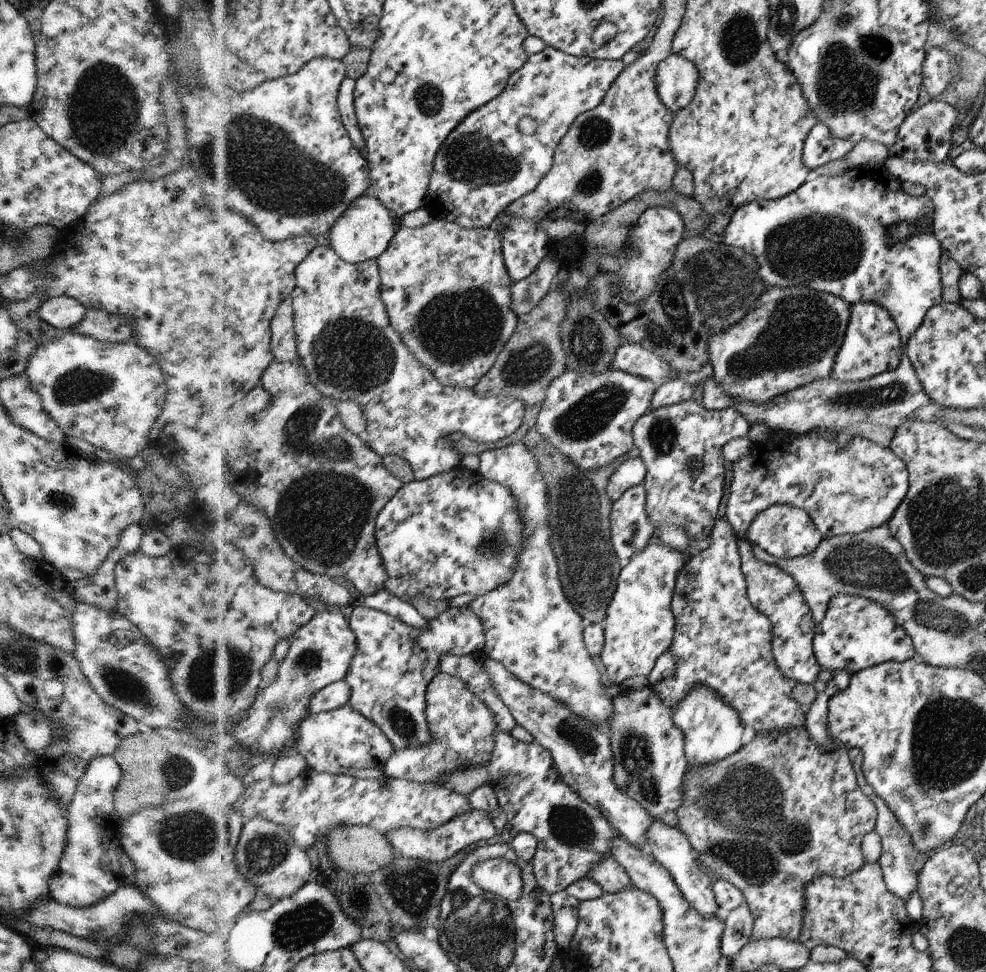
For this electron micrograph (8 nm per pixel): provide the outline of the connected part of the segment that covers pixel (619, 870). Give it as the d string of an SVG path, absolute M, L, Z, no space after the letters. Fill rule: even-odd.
M602 858L589 876L601 886L604 893L616 894L633 887L627 870L615 858Z

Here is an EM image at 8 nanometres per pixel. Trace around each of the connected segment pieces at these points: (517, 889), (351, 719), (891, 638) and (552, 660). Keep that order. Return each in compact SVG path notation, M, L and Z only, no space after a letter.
M493 858L472 868L472 880L480 890L515 901L523 889L522 870L506 858Z
M352 704L320 714L310 713L300 722L300 730L295 740L296 749L308 759L309 767L321 773L348 774L369 768L384 769L386 763L397 752L380 725L370 720Z
M845 594L836 595L834 599L831 599L824 618L815 632L814 651L820 668L832 672L848 670L850 673L857 673L888 661L904 662L916 657L911 636L908 636L908 633L896 624L895 616L892 616L887 608L863 596Z
M522 442L489 450L480 454L478 472L488 480L504 484L512 492L516 512L520 512L524 524L516 572L506 584L468 604L483 623L486 633L483 652L504 664L508 672L513 672L524 684L562 702L572 714L594 726L608 728L614 714L613 700L608 698L600 680L602 676L588 654L583 635L587 623L578 609L572 608L563 591L559 561L552 550L552 530L548 526L548 488L538 472L534 454Z

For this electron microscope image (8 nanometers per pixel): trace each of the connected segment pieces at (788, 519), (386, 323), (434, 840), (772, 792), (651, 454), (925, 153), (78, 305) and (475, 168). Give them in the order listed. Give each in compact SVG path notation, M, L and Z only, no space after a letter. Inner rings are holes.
M773 504L755 516L748 528L746 539L777 559L792 559L814 552L822 542L823 535L805 509L793 505Z
M331 244L319 245L299 266L292 298L300 358L311 381L328 397L359 402L368 416L368 434L363 438L388 460L393 455L406 458L411 462L418 481L452 472L463 464L463 456L452 442L454 433L462 432L476 442L488 444L510 436L523 423L524 403L520 400L504 395L480 396L467 387L446 386L431 368L418 360L402 334L392 326L383 298L379 259L352 264L344 260Z
M471 809L466 814L436 830L426 831L408 826L390 832L387 837L392 842L392 846L397 849L398 854L410 858L422 858L428 862L446 862L446 860L454 858L460 850L464 850L476 842L482 842L482 839L492 838L495 834L496 829L492 825L491 816L484 810Z
M802 724L798 728L790 728L788 732L782 732L782 734L780 732L760 732L738 752L734 752L732 756L728 756L720 762L712 762L712 764L698 766L698 768L688 766L687 772L684 774L683 791L684 798L676 812L676 816L679 817L678 828L687 835L688 840L691 841L691 847L694 852L699 854L698 860L702 864L709 866L712 873L719 876L720 879L727 880L743 892L745 903L754 917L754 928L750 937L750 940L754 941L776 937L792 942L798 941L798 936L803 930L804 904L806 904L804 902L804 888L807 888L807 885L818 876L844 878L844 876L852 875L852 872L860 870L865 863L861 851L862 838L875 830L877 820L876 806L858 786L849 748L838 743L836 748L824 750L820 744L816 744L816 740L812 740L806 724Z
M688 399L672 406L664 406L658 410L648 410L635 424L634 440L639 457L647 465L647 476L643 480L646 489L646 512L652 521L655 530L660 530L662 524L676 524L686 530L686 536L693 543L702 546L707 543L714 518L718 514L718 506L722 500L720 490L726 482L726 468L722 459L722 446L729 440L744 438L751 431L748 421L736 410L707 409L702 403Z
M930 100L927 104L912 112L900 124L900 132L894 140L894 144L888 147L888 156L902 158L902 160L918 160L920 162L946 162L946 156L952 148L952 128L956 124L958 110L956 106L945 103L942 100Z
M62 295L44 300L38 308L38 316L55 328L74 328L82 322L87 311L80 300Z
M545 45L544 50L533 54L522 68L510 79L507 87L495 99L472 111L464 122L450 135L440 150L432 174L432 182L425 208L434 219L455 222L464 228L487 229L493 219L504 214L506 209L521 196L535 190L552 168L556 146L566 132L571 130L572 122L583 112L599 106L611 90L612 84L626 70L622 59L594 59L576 57L560 49ZM524 118L536 120L534 134L522 134L518 124Z

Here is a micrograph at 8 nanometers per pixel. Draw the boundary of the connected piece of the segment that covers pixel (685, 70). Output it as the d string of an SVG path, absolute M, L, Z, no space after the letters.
M674 52L659 65L656 72L656 92L664 106L677 113L695 98L700 84L699 69L686 56Z

